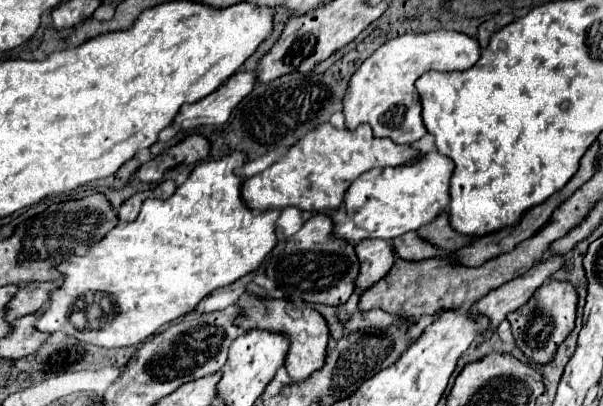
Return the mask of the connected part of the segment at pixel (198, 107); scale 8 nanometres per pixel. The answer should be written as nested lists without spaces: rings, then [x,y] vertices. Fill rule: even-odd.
[[[236,73],[226,83],[222,83],[214,93],[206,95],[204,99],[184,105],[176,115],[174,123],[178,123],[180,131],[188,131],[202,125],[222,125],[232,115],[234,107],[252,91],[254,87],[254,73]]]

